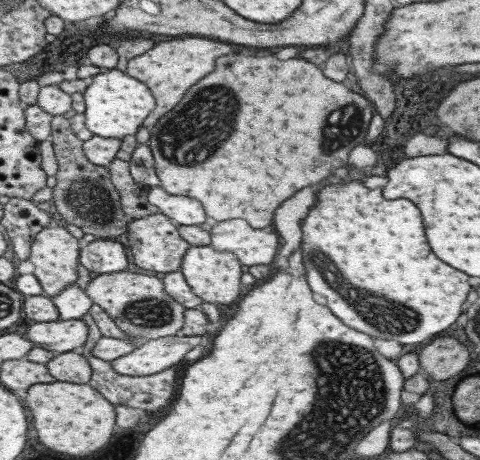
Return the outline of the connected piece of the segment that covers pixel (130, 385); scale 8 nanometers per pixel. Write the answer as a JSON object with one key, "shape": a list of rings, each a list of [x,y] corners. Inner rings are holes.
{"shape":[[[86,312],[82,316],[82,321],[87,328],[87,336],[84,344],[80,348],[80,354],[88,361],[88,365],[91,368],[91,375],[88,385],[92,388],[96,388],[112,406],[124,406],[132,409],[144,410],[144,412],[159,412],[164,406],[168,406],[170,402],[170,394],[174,396],[176,394],[176,366],[168,367],[160,372],[146,375],[146,376],[126,376],[118,374],[112,370],[110,366],[110,361],[100,360],[100,358],[94,358],[90,351],[92,351],[92,346],[96,344],[101,336],[96,323],[92,320],[90,314]]]}

